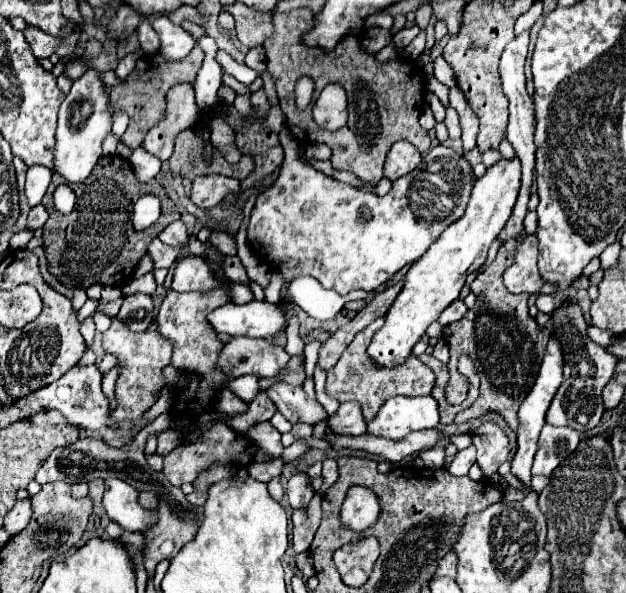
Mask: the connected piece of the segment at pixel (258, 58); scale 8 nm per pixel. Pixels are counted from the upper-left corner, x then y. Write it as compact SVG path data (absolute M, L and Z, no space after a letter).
M263 46L251 48L245 56L245 63L258 73L262 73L267 68L266 51Z

